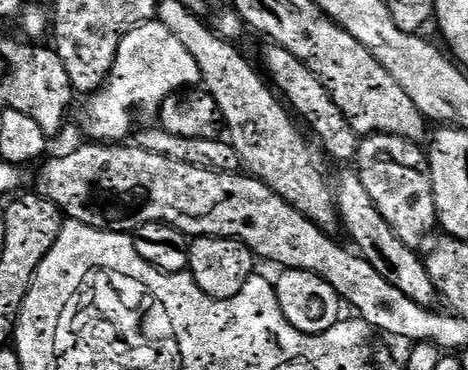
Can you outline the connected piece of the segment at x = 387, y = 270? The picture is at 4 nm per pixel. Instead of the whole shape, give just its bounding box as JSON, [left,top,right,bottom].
[334,170,438,309]

